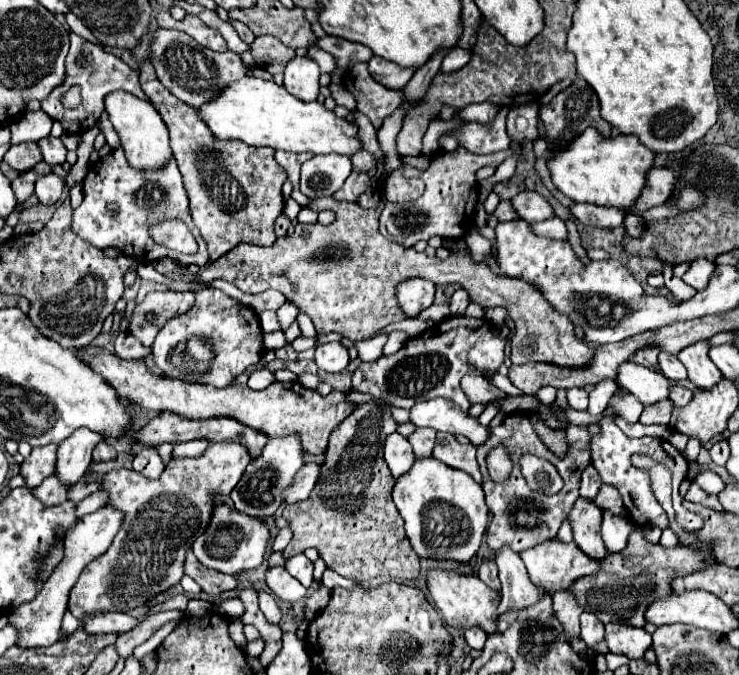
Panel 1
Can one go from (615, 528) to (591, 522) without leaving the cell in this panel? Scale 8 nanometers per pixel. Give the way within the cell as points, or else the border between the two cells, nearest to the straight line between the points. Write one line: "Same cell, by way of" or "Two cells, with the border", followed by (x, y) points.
Two cells, with the border (604, 512), (600, 534), (602, 535), (605, 547), (607, 548), (607, 551), (609, 551), (610, 554)

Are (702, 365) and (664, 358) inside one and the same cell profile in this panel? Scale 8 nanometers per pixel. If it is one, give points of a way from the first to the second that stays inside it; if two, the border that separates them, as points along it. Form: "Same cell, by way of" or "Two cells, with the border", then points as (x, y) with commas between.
Two cells, with the border (676, 355), (681, 360), (681, 363), (683, 363), (683, 365), (685, 365), (685, 367), (687, 368), (688, 378)

